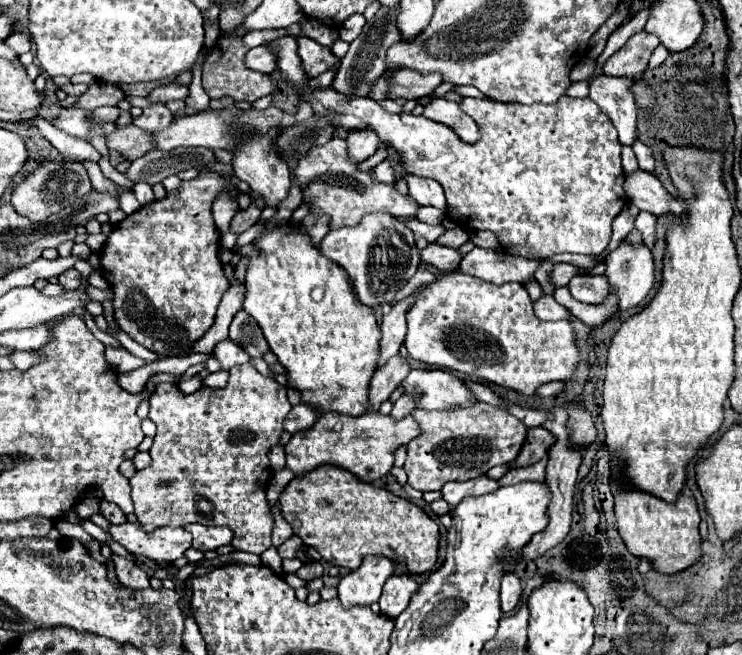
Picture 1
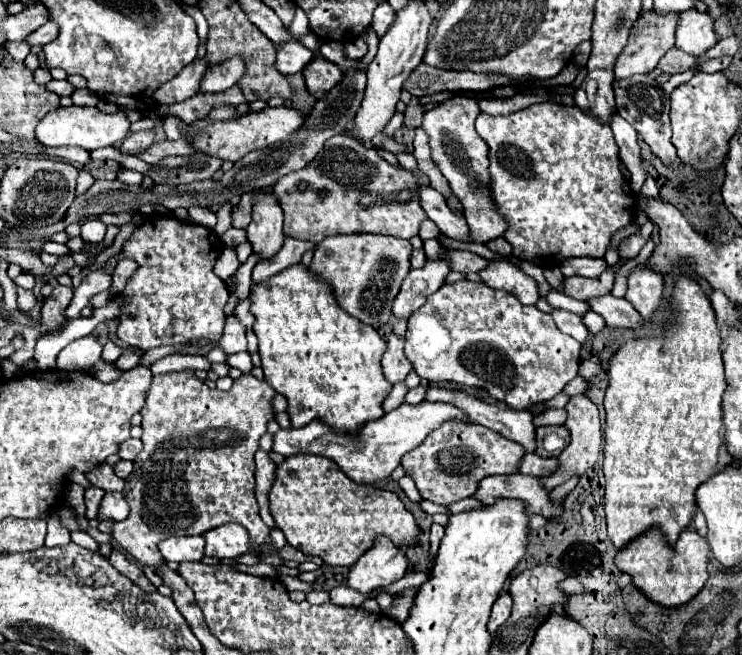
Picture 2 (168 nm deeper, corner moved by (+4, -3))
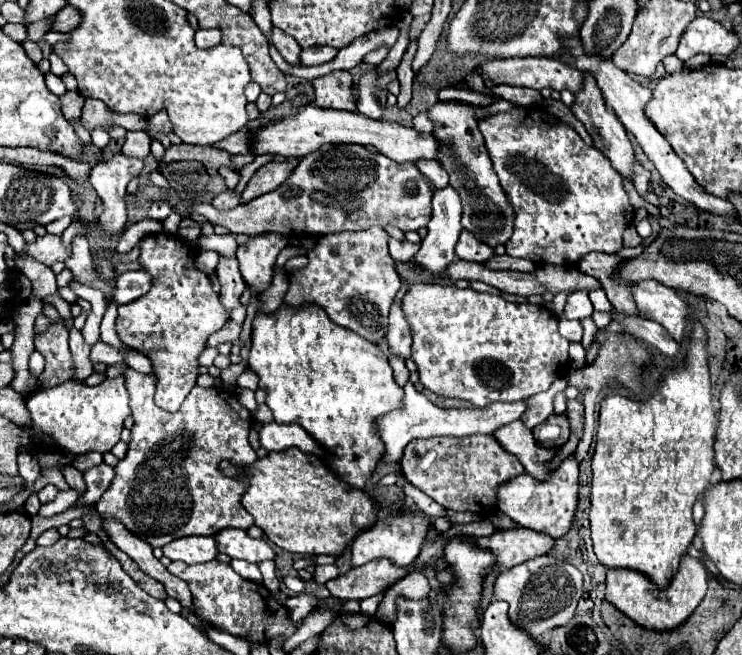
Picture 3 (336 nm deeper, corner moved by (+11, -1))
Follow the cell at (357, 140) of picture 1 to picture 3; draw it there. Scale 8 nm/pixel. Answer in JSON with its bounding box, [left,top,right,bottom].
[358,69,396,119]

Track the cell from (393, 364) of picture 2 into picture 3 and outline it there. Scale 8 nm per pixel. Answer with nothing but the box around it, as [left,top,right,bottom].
[388,303,412,359]

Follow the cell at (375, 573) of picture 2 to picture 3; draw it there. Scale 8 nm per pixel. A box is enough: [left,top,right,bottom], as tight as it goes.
[352,511,430,567]

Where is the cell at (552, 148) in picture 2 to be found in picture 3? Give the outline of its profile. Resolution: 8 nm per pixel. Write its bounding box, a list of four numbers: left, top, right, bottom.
[478,107,634,265]

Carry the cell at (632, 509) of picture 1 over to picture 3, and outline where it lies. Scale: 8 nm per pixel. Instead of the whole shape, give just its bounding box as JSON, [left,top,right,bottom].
[606,555,708,631]

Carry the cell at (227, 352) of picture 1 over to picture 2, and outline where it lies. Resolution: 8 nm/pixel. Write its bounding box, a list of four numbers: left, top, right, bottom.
[217,315,247,355]

